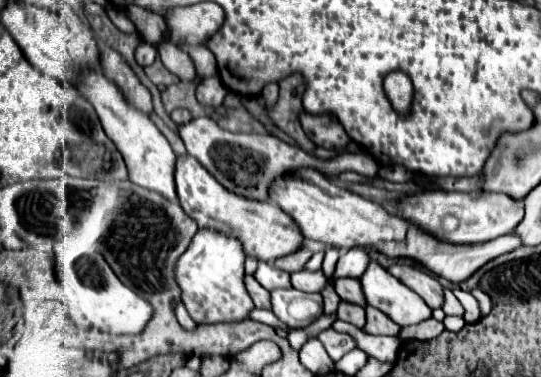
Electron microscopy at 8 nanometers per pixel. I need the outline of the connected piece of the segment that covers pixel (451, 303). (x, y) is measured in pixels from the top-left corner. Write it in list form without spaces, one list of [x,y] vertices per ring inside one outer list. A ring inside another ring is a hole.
[[[445,288],[445,302],[441,308],[445,314],[463,314],[463,306],[459,304],[459,300],[453,296],[453,292],[449,288]]]

